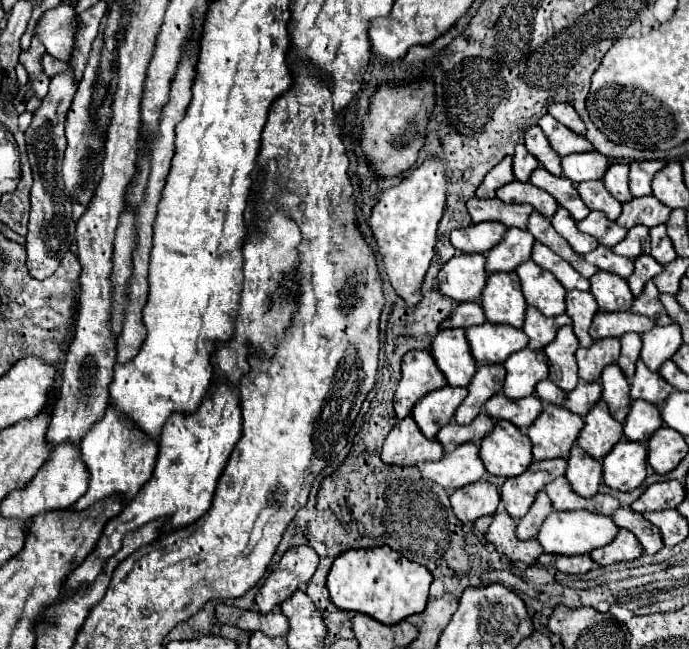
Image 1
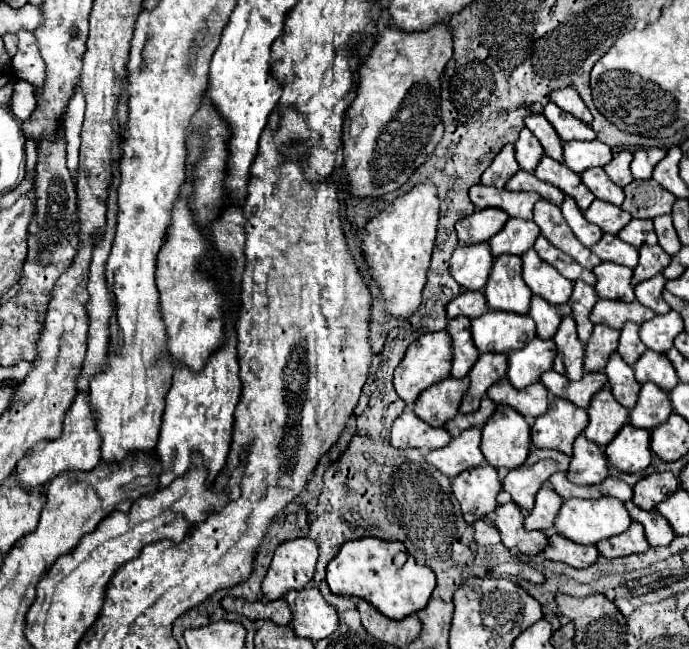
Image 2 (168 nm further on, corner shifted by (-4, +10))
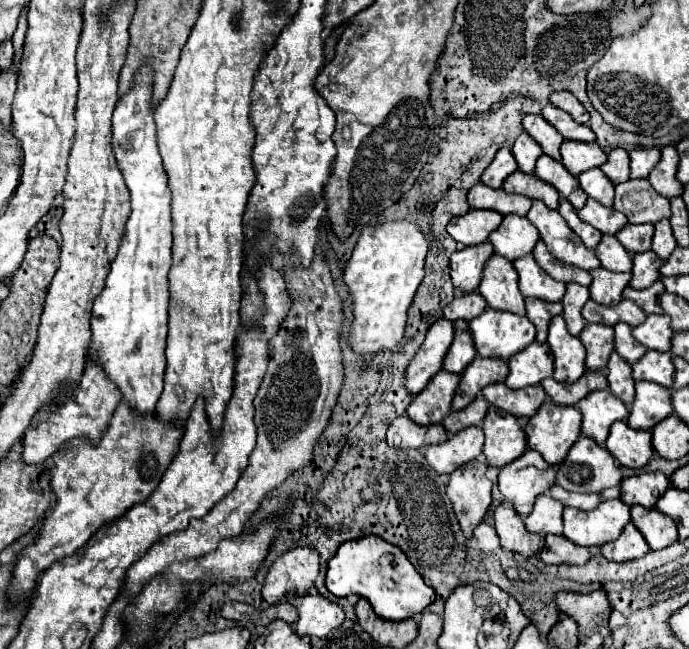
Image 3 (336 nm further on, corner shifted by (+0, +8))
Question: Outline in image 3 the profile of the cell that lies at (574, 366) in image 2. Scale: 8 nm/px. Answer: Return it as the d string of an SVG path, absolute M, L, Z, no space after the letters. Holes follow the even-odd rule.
M558 315L548 329L548 345L554 353L554 379L560 383L574 383L586 371L586 349L578 337L570 335L564 319Z

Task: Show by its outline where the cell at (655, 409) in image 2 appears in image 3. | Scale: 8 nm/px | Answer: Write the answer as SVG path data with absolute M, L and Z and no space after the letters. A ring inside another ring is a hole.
M652 381L636 383L636 397L630 407L628 425L632 429L652 429L656 423L672 415L670 389L660 387Z

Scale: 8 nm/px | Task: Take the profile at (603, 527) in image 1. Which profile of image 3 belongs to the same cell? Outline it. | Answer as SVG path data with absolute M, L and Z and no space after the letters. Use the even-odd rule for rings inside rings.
M620 499L602 501L594 511L564 509L564 537L582 547L602 547L614 541L630 521L630 507Z

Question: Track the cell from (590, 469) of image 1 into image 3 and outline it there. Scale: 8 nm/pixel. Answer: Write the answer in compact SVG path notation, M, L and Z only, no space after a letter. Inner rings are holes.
M584 435L572 445L556 473L556 483L560 487L578 493L600 493L602 489L620 485L620 481L622 473L612 453Z

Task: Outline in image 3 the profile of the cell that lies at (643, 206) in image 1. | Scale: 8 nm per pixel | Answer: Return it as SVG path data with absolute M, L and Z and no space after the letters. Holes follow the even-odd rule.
M628 179L616 185L616 211L624 213L630 223L656 223L671 217L670 201L658 195L648 179Z

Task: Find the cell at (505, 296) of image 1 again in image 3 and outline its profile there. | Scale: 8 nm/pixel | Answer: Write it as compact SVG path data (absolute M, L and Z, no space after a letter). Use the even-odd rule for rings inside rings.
M492 255L482 271L482 283L478 287L488 307L525 316L524 297L518 289L518 273L512 261Z

